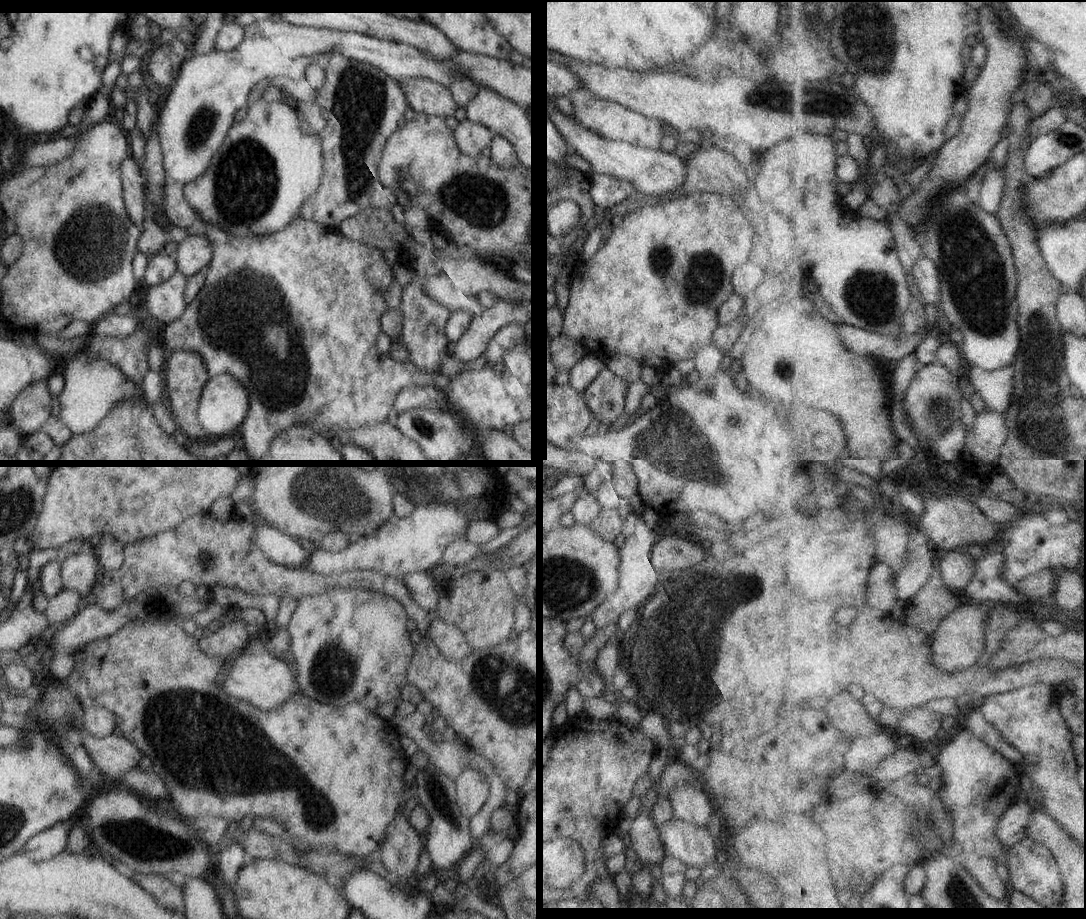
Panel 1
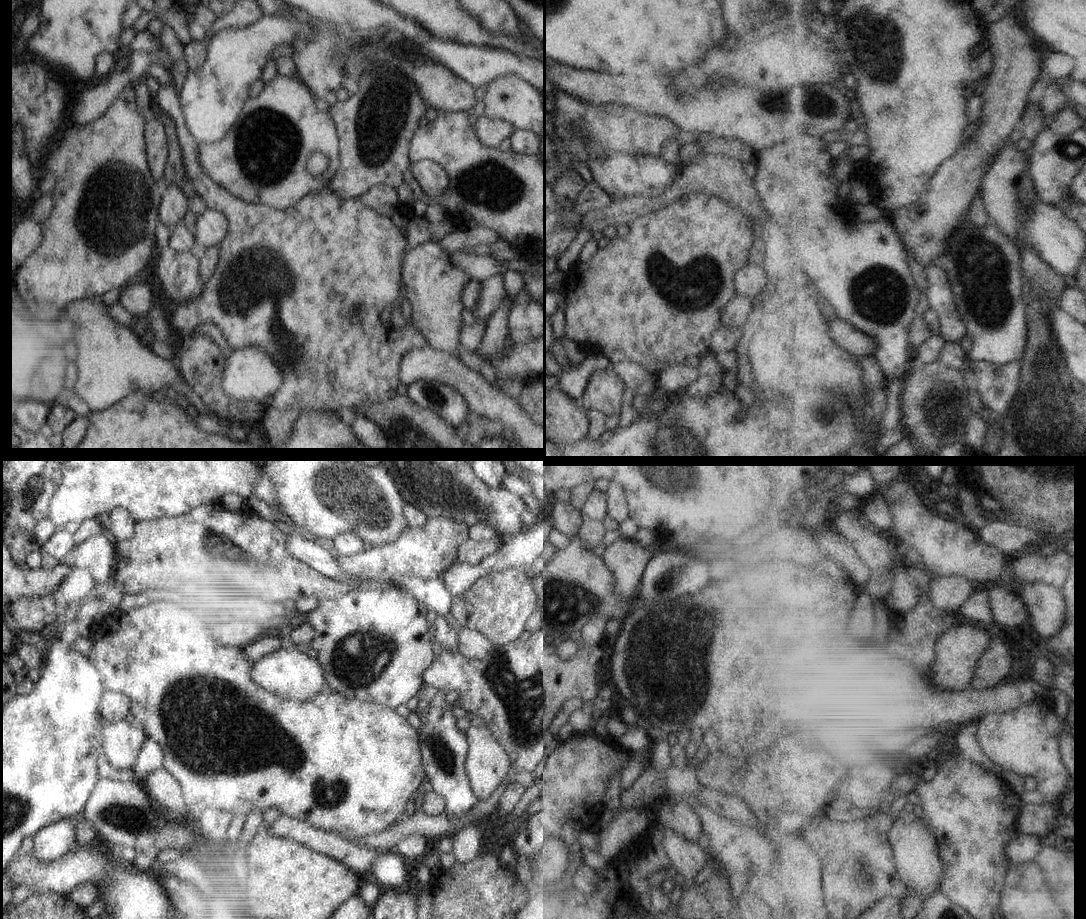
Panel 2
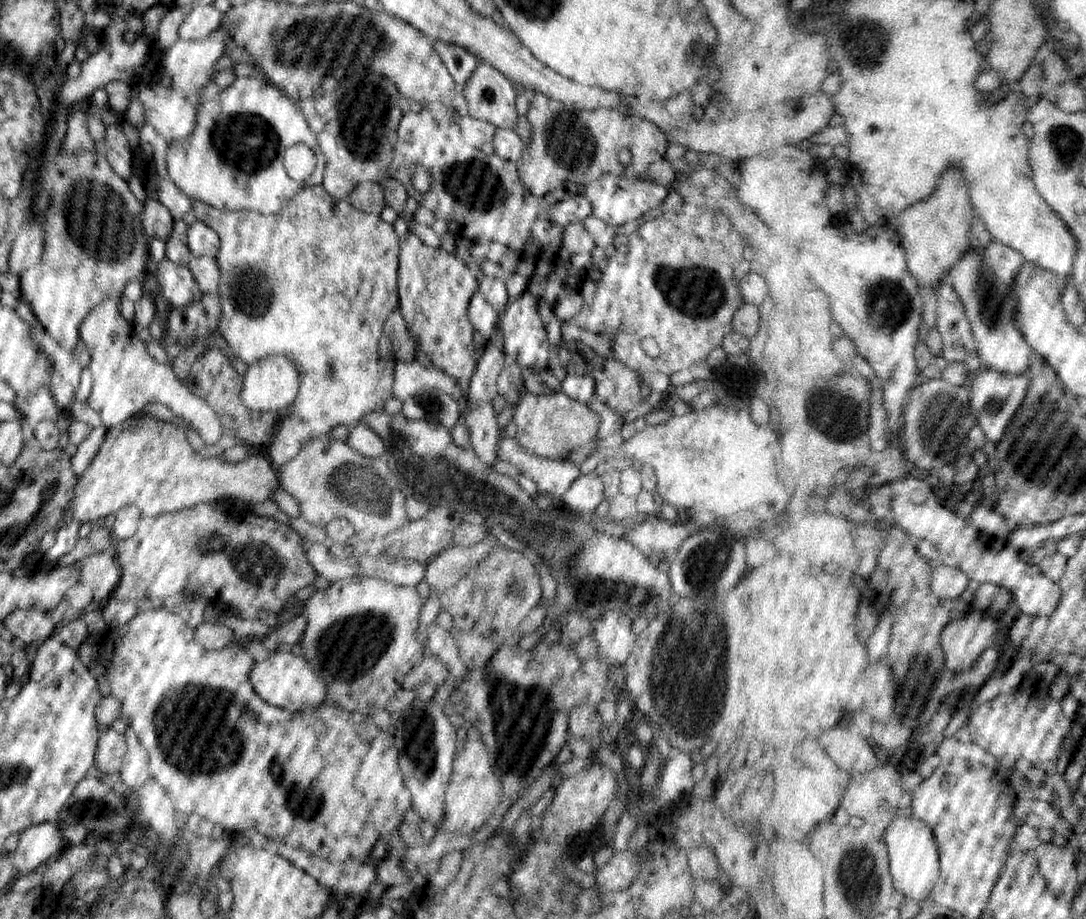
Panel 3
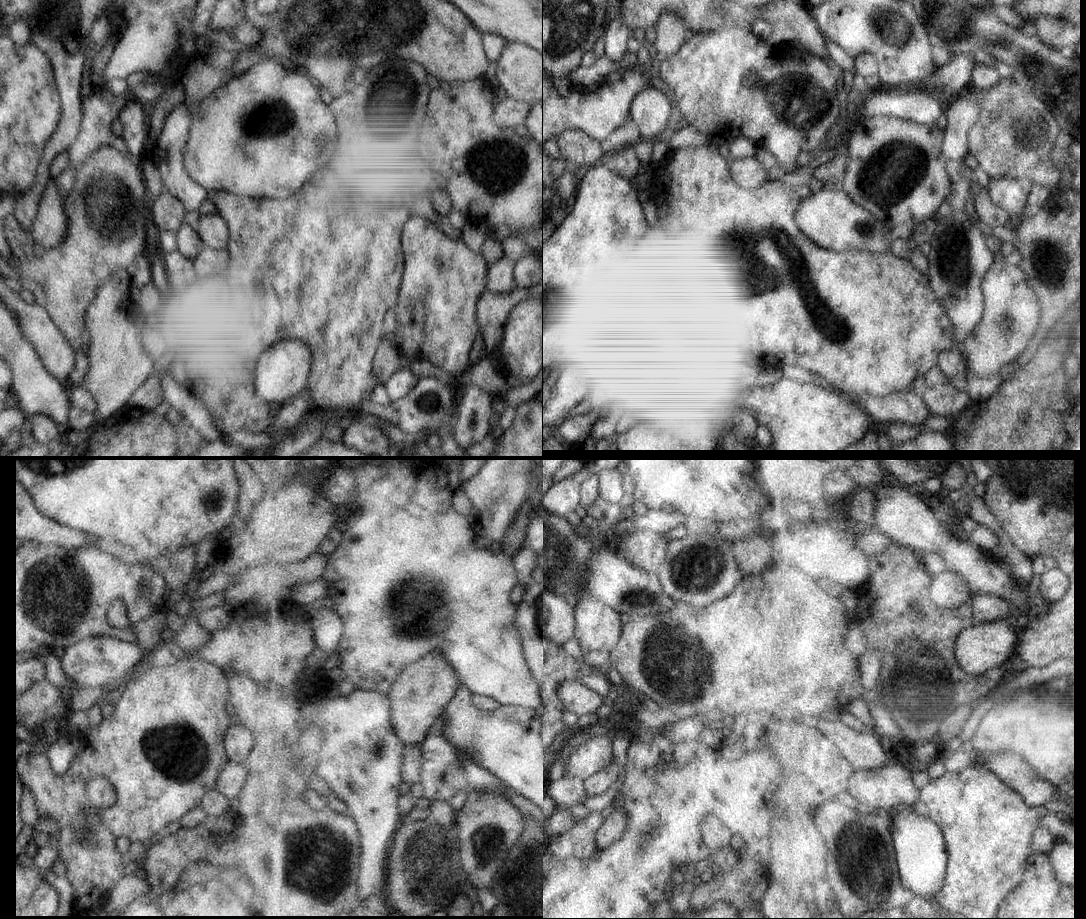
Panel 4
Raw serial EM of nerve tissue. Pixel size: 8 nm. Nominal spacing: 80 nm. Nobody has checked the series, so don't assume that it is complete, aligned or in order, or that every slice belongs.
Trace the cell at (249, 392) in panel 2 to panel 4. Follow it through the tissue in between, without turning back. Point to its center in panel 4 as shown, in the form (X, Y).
(279, 375)

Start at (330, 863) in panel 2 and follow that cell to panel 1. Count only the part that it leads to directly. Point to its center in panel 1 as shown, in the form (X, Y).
(301, 906)

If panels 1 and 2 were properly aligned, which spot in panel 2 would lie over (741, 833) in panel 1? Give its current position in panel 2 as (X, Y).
(723, 839)

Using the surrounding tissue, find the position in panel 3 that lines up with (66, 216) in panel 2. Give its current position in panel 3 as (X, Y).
(53, 230)

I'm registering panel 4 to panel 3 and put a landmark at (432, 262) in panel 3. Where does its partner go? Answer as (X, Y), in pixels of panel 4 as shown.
(441, 254)

